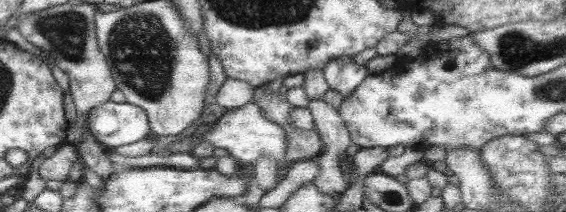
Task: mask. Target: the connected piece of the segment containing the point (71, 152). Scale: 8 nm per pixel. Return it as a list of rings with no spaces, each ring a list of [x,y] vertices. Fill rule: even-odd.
[[[73,144],[58,145],[54,153],[50,157],[44,158],[39,165],[39,178],[44,182],[54,180],[63,183],[67,181],[67,173],[75,161],[79,161],[79,159]]]

